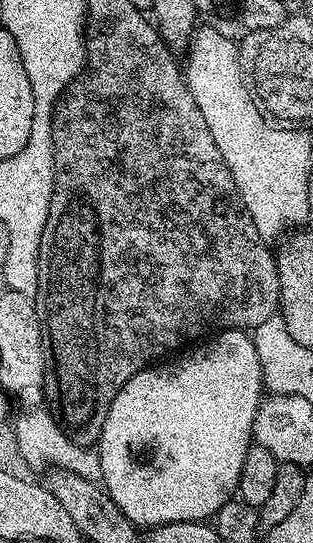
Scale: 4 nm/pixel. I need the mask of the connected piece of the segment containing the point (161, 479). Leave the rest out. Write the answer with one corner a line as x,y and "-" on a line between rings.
221,329
211,339
184,352
153,363
130,378
114,395
100,432
102,488
136,527
215,518
216,512
233,500
246,451
253,444
254,415
265,388
251,336
242,329

